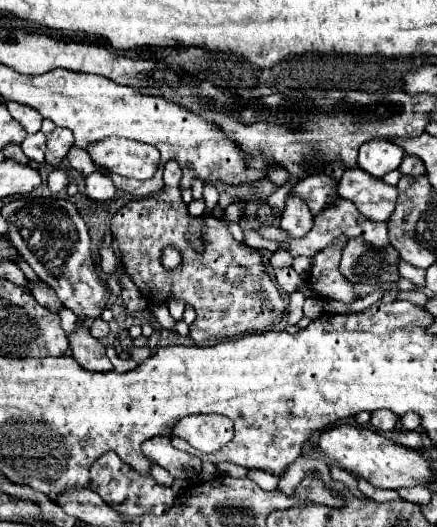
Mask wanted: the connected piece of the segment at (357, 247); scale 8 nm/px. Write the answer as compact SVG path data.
M353 237L343 249L339 271L351 283L395 283L399 291L413 289L413 283L399 277L399 253L393 245L387 249L371 249L361 237Z

